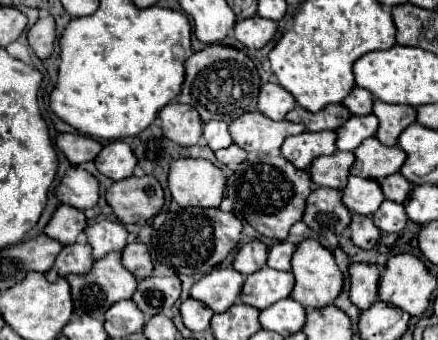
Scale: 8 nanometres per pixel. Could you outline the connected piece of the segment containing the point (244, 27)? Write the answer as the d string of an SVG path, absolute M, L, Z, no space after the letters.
M251 16L245 20L239 20L235 24L235 38L253 50L263 48L269 40L273 40L275 32L277 32L277 22L261 18L261 16Z

